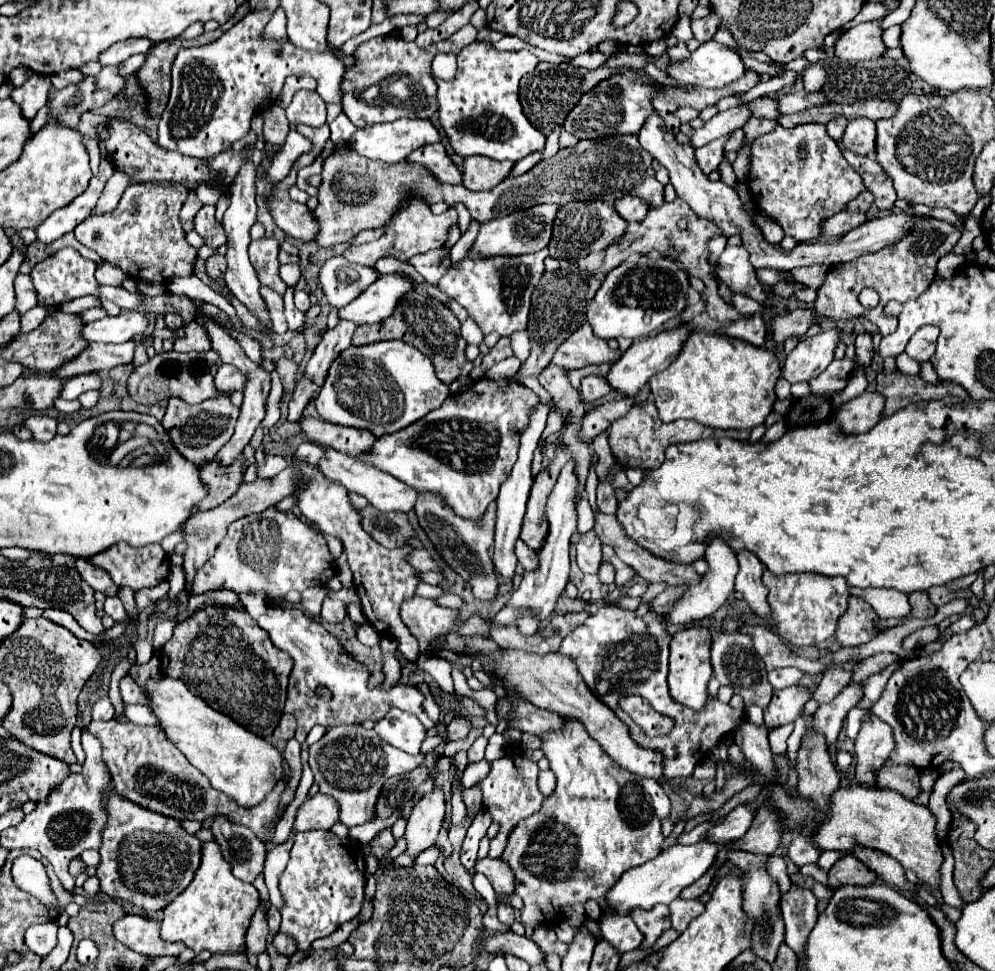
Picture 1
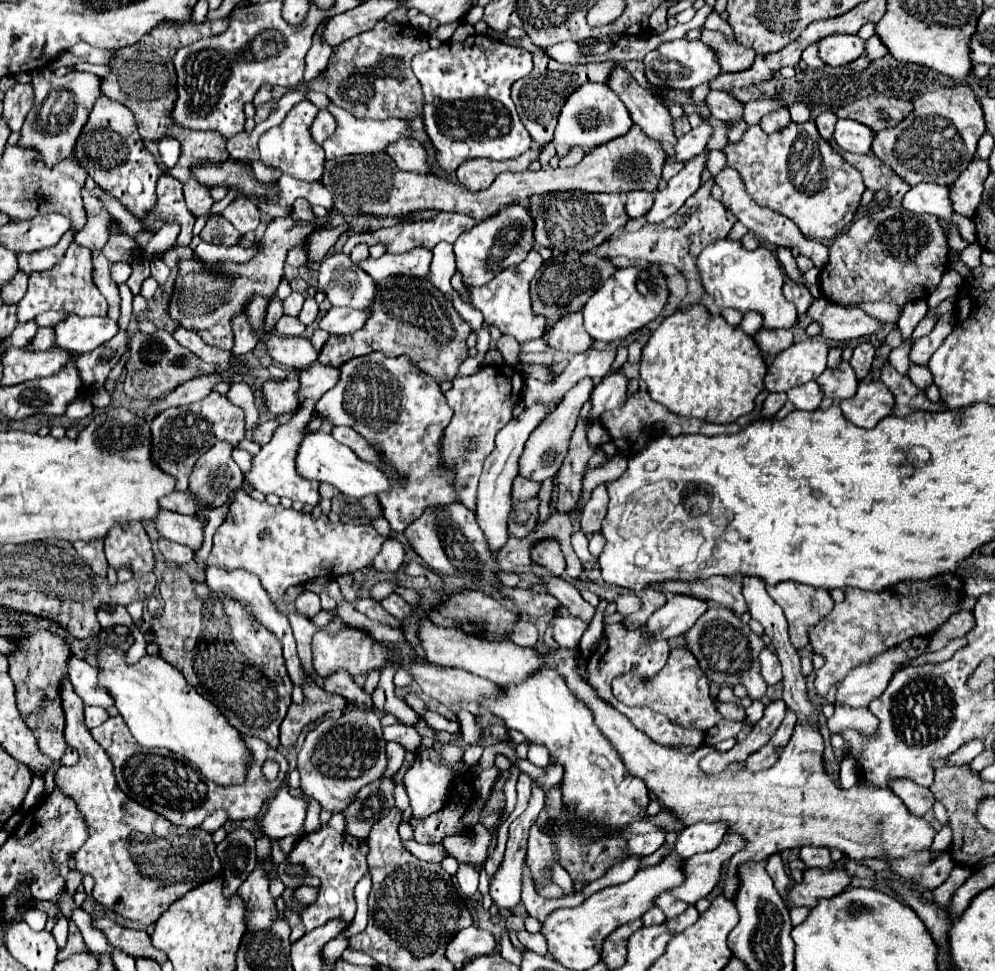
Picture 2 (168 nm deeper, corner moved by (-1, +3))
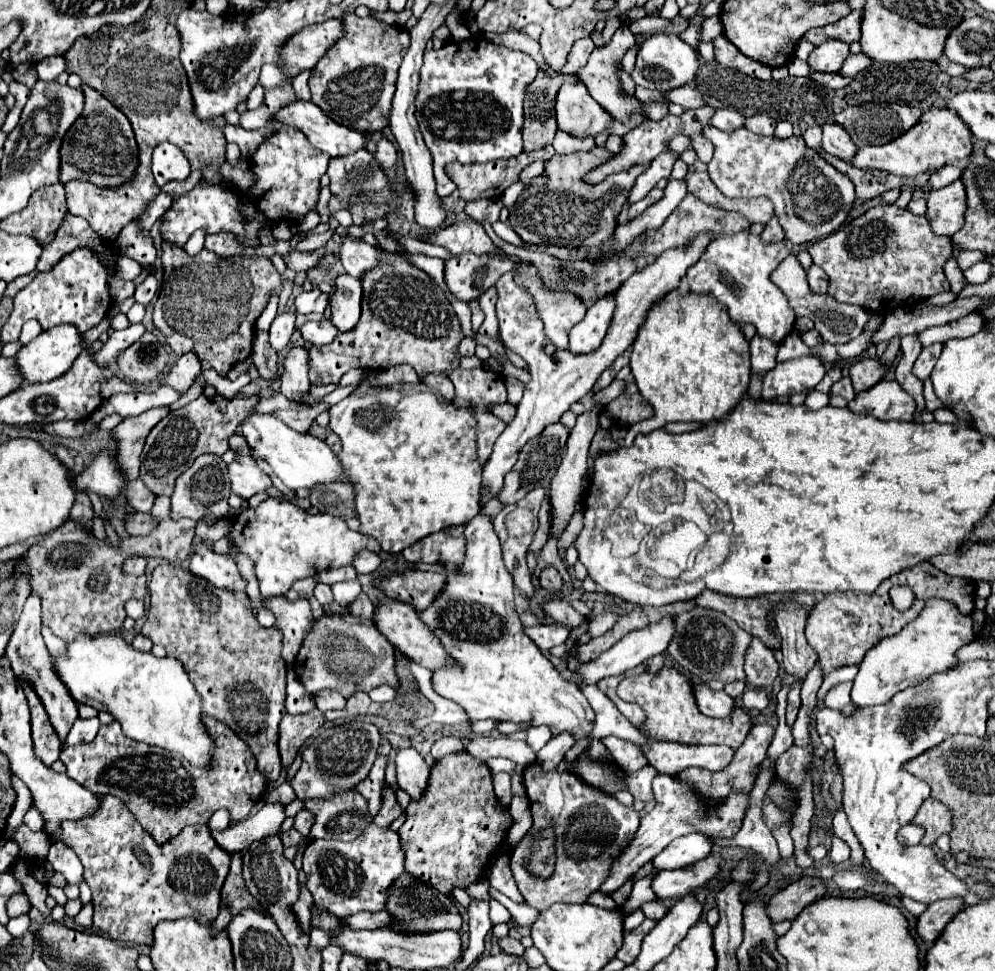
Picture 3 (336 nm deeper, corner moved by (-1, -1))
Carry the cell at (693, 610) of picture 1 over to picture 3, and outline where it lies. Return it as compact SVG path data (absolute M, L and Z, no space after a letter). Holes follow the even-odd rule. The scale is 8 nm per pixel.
M668 614L668 616L660 618L656 624L648 624L648 626L642 628L642 630L634 630L634 632L626 634L618 644L614 644L610 650L602 652L596 660L582 664L582 668L578 668L578 670L568 670L568 668L566 668L566 670L560 670L560 674L562 674L562 678L566 678L568 682L574 682L578 688L580 688L582 684L596 684L598 680L608 678L608 676L622 676L626 670L636 668L636 666L642 664L644 660L648 660L648 658L652 658L652 656L656 656L656 654L662 654L662 652L666 650L668 642L670 642L670 636L672 636L672 634L674 634L674 622L672 622L672 618L670 618L670 614Z

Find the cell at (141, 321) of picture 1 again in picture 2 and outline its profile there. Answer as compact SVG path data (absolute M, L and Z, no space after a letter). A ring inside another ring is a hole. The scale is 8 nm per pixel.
M70 316L56 326L56 346L74 354L84 354L114 338L118 330L118 322L112 318Z

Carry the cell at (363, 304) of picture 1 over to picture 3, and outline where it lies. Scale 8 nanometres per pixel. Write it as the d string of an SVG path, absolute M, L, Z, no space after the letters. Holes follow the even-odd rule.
M324 320L324 322L306 322L302 324L302 328L298 328L300 336L314 344L314 346L322 346L322 344L330 344L336 336L338 336L338 330L332 326L330 320Z

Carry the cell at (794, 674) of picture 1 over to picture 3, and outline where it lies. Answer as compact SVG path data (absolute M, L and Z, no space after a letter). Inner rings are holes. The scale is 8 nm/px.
M752 638L746 658L744 658L744 674L748 688L770 688L778 676L778 662L774 652L762 644L758 638Z

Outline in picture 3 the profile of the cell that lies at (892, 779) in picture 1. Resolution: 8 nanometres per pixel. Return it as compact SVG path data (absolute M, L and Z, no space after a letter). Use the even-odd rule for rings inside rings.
M928 798L920 806L920 810L918 810L918 814L914 816L912 822L924 826L924 830L926 830L926 834L920 842L922 846L932 846L938 836L952 832L952 814L950 814L950 810L934 798Z

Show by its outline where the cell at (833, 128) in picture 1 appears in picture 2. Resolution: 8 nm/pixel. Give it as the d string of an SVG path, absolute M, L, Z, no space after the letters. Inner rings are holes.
M826 111L815 119L815 124L820 130L820 136L824 140L834 140L834 126L836 126L838 118L832 111Z

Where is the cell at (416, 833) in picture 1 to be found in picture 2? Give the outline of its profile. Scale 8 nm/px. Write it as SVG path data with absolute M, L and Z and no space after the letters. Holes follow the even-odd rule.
M416 760L404 774L404 786L410 796L412 816L428 818L430 814L442 810L450 798L452 782L454 776L450 768L430 760Z

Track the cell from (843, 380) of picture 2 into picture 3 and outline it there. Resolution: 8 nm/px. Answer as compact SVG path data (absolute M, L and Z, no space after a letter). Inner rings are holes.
M840 378L834 386L832 386L832 390L830 390L832 394L838 394L838 396L842 396L842 398L846 398L848 402L850 400L854 400L854 396L856 396L856 392L854 392L854 388L852 388L852 382L850 382L850 378Z

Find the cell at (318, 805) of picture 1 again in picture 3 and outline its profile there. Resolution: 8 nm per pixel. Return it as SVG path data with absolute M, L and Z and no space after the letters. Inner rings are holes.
M264 804L250 818L238 824L232 824L226 830L210 830L210 834L214 842L222 846L222 850L226 850L228 854L234 854L248 848L256 840L262 840L266 836L280 832L284 818L286 814L282 804Z

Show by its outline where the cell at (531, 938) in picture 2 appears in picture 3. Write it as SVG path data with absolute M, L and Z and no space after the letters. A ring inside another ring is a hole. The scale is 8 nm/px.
M510 936L500 938L500 940L498 940L498 946L500 946L500 950L504 950L504 952L508 952L508 954L522 954L522 950L524 950L524 946L520 944L520 940L514 940L514 938L510 938Z

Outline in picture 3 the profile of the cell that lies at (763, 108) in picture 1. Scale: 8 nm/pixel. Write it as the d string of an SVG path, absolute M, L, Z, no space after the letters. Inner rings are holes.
M680 86L678 90L670 90L670 92L662 92L662 94L668 102L680 104L682 108L700 108L700 106L704 106L702 94L698 94L698 90L694 90L690 86Z

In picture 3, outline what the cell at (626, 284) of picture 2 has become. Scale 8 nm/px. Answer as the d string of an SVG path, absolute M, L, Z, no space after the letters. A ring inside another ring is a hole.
M614 296L596 300L596 304L588 308L586 318L570 330L568 350L572 354L594 352L602 344L602 338L606 336L606 330L612 320L612 312L614 312Z

